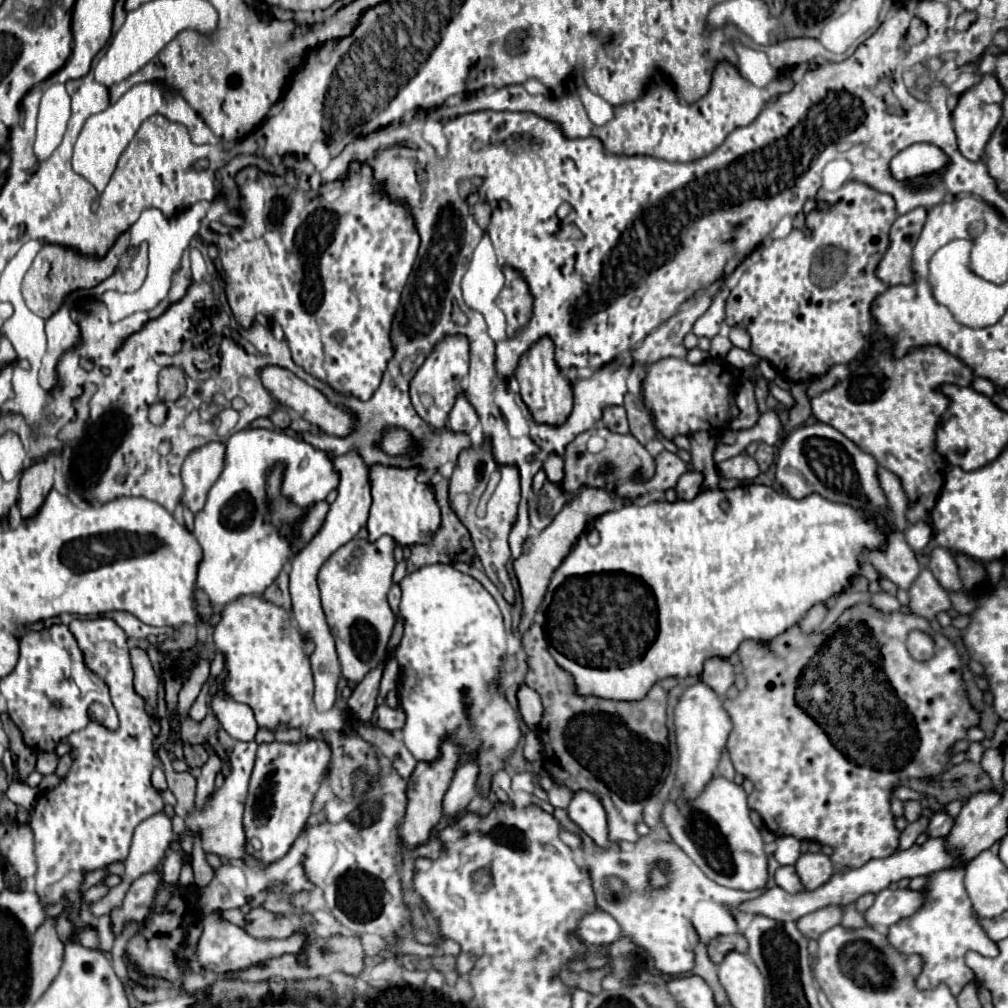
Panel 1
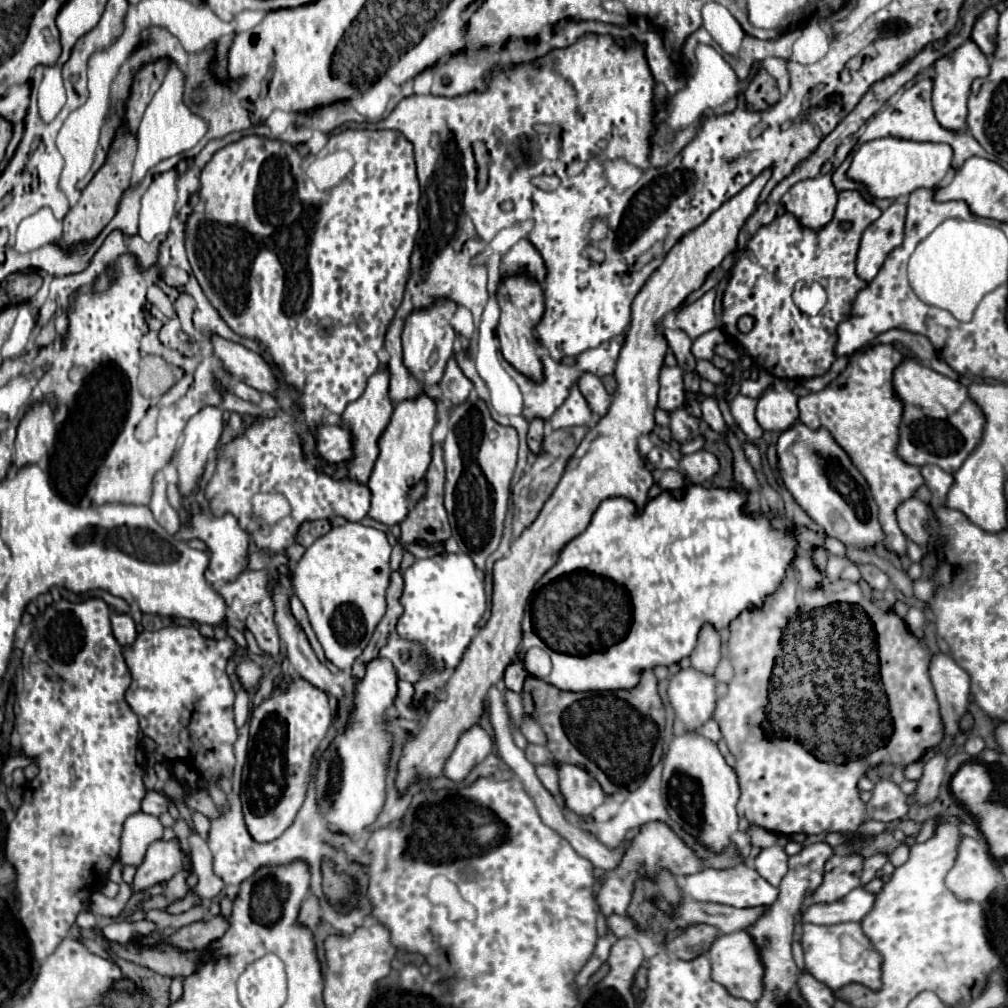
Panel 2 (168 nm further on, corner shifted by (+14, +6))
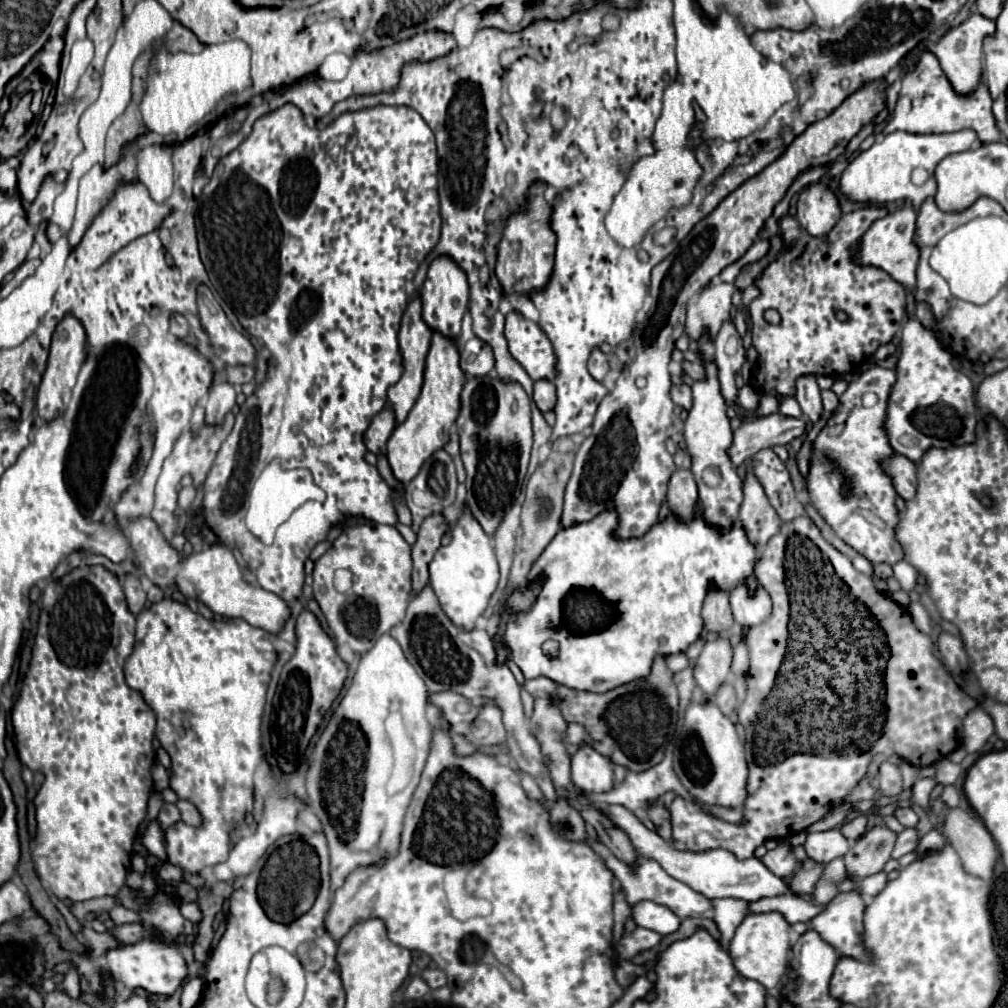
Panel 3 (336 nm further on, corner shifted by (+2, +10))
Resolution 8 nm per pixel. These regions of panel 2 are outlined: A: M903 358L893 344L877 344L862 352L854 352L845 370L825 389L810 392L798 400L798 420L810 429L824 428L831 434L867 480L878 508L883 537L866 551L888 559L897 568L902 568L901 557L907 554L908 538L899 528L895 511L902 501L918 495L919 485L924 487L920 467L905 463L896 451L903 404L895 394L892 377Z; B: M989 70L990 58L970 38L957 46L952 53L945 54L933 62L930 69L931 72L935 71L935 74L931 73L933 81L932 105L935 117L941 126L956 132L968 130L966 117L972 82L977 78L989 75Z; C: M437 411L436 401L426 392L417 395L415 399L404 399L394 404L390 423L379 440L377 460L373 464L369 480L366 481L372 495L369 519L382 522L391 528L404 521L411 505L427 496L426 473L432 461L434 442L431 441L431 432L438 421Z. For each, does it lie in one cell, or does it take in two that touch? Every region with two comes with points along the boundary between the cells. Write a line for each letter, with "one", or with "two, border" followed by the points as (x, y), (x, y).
A: one
B: one
C: two, border (425, 476), (421, 477), (407, 491), (406, 499), (411, 504)

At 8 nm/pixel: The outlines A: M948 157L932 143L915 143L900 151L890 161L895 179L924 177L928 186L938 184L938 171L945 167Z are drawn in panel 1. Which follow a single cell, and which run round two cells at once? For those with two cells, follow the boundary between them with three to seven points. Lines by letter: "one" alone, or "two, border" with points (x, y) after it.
A: one

